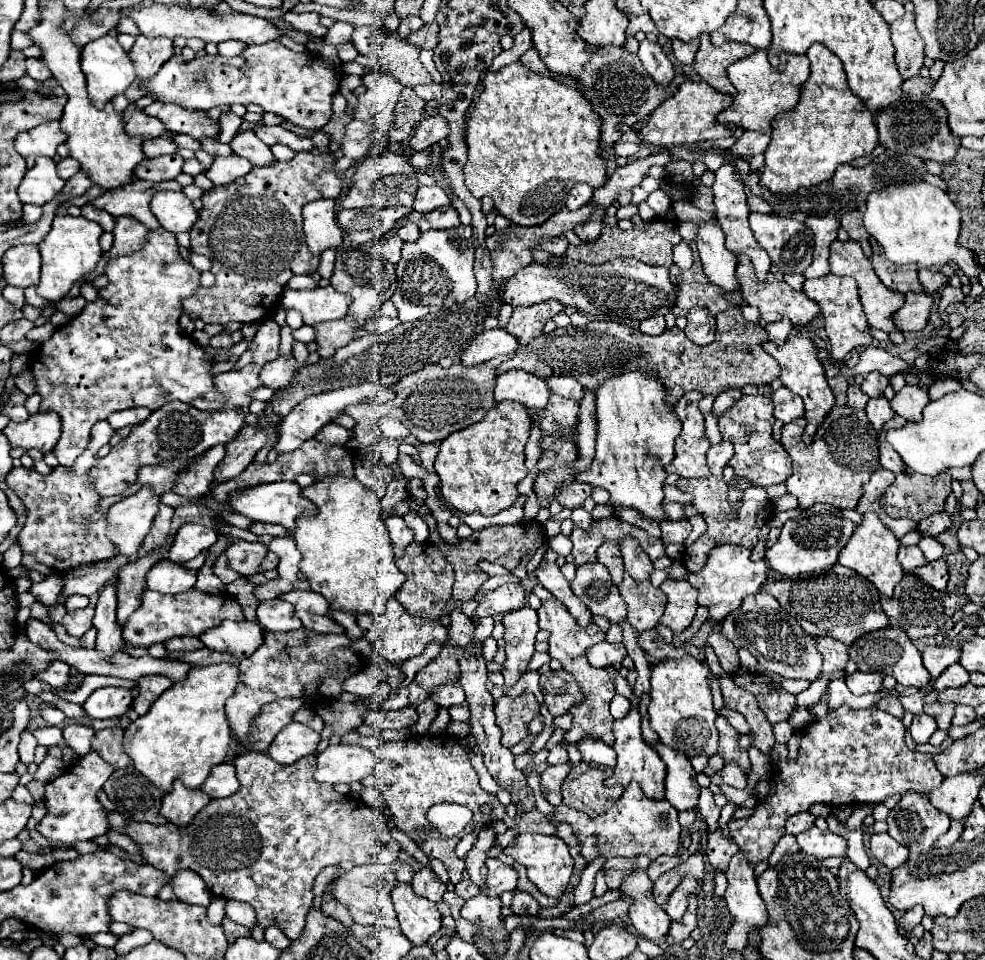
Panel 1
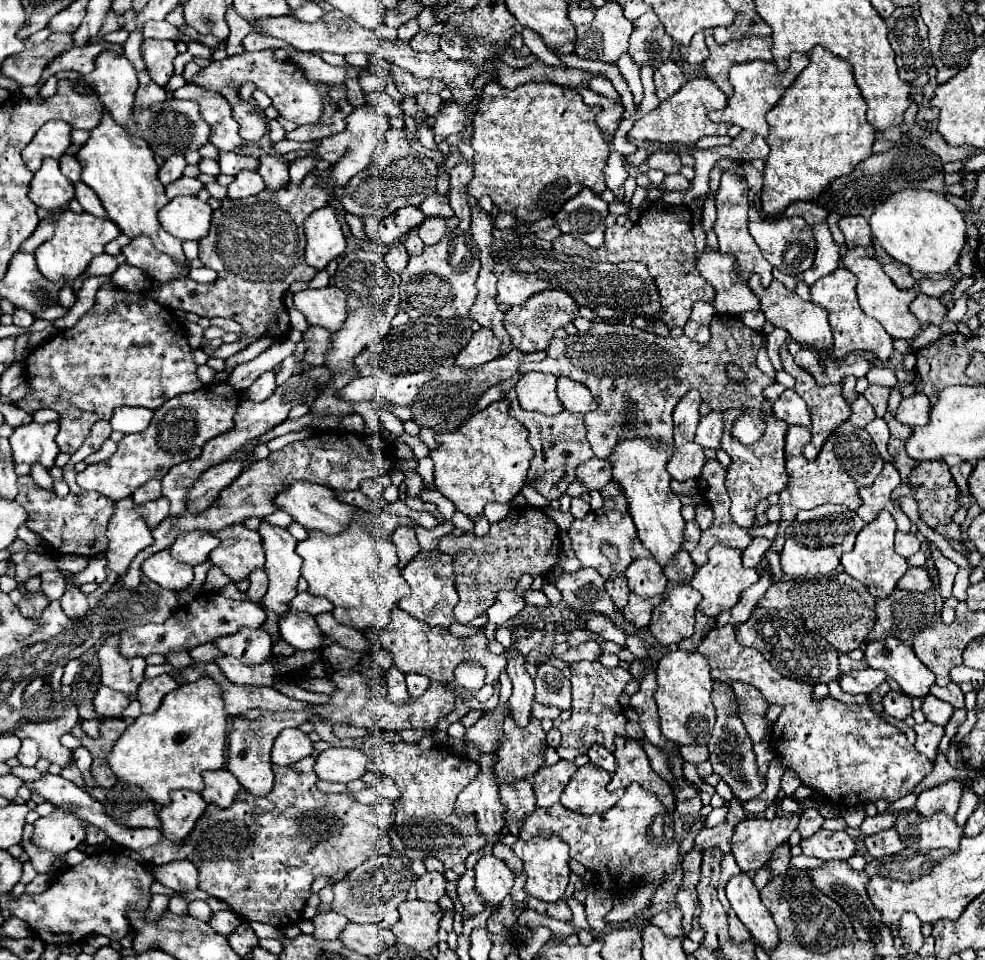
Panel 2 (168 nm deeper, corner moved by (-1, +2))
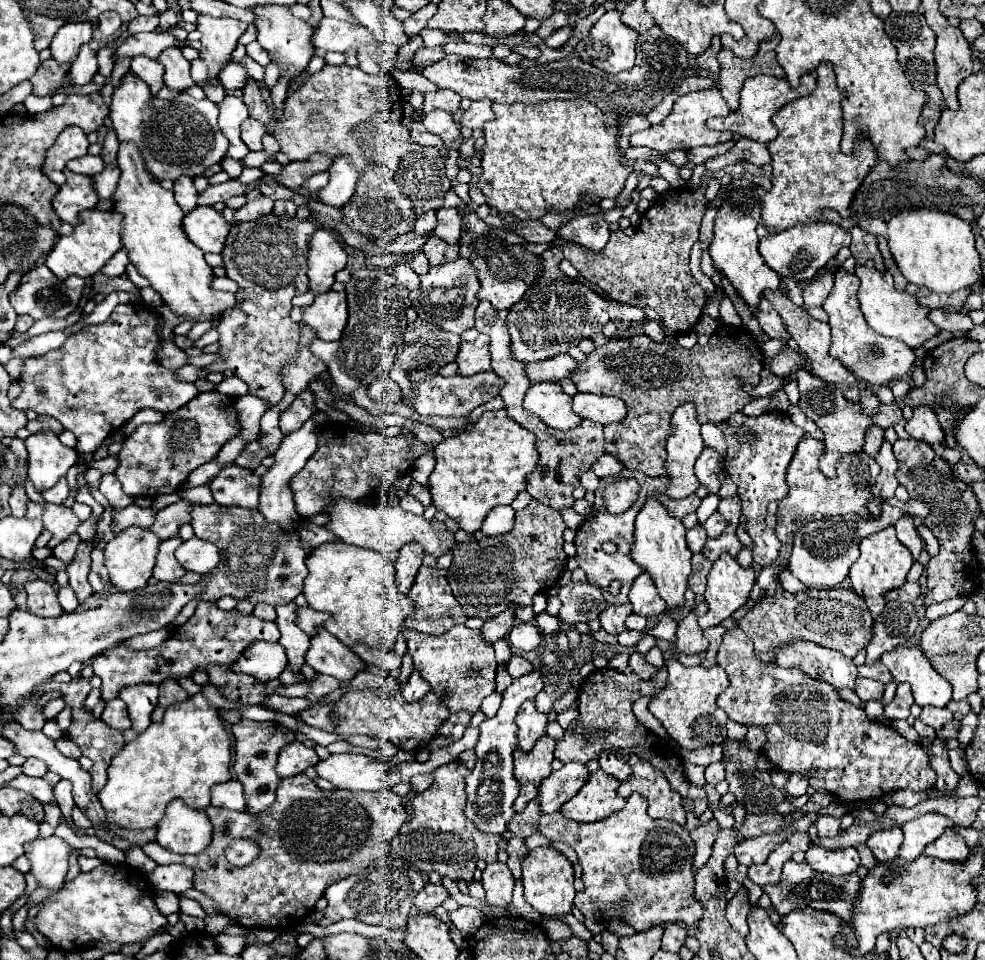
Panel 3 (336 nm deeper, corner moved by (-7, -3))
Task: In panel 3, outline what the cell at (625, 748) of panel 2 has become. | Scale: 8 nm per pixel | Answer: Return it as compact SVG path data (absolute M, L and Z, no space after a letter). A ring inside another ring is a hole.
M637 760L633 764L633 776L621 782L617 790L619 796L631 796L633 792L639 792L645 796L651 818L665 818L681 826L685 824L681 794L671 788L665 774L661 774L659 770L655 770L651 764L643 760Z

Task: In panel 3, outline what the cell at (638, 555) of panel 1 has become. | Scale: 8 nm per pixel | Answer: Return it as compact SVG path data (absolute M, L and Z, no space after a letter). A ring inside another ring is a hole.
M645 572L633 582L633 588L629 592L629 602L633 606L633 612L639 616L659 616L667 610L667 604L657 596L657 588L653 588L653 580L645 576Z

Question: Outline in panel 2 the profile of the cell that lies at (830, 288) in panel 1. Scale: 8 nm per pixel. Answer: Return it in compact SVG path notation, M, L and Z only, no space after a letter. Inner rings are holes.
M843 267L811 285L811 301L829 311L829 325L833 329L833 357L841 359L851 351L871 351L877 359L889 359L893 353L893 339L873 317L861 311L855 285L857 277Z

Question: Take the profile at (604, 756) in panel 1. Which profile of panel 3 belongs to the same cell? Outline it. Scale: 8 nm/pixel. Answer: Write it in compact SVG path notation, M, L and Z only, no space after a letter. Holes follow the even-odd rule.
M603 752L599 756L599 764L601 764L601 770L605 770L611 776L615 776L617 780L627 780L633 774L631 766L625 760L621 760L615 754L611 754L611 752Z

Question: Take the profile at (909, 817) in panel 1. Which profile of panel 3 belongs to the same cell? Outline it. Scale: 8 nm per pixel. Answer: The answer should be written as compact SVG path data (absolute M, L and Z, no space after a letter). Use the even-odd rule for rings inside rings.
M947 828L935 842L931 842L927 848L925 848L925 854L927 856L935 856L939 860L947 860L947 862L959 862L963 864L969 856L969 848L963 840L963 836L957 836L951 828Z

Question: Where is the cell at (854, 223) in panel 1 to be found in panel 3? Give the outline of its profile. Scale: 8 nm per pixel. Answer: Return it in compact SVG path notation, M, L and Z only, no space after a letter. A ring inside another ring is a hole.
M857 226L851 228L849 232L853 236L853 240L849 244L849 250L851 250L853 258L857 260L857 264L865 264L865 262L871 260L875 264L875 268L879 268L883 272L885 266L883 266L883 260L881 260L879 250L877 250L875 236L869 234L869 232L865 232L865 230L861 230L861 228L857 228Z

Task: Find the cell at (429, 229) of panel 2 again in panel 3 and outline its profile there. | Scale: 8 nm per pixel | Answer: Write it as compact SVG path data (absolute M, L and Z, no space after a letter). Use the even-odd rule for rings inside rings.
M431 236L425 244L423 244L423 254L427 256L429 264L431 266L441 266L441 264L447 264L447 262L453 262L459 252L457 252L457 244L445 244L441 238L437 236Z

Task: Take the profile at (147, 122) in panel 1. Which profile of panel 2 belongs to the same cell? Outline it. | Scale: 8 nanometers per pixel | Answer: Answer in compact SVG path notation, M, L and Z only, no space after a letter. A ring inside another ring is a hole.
M147 71L139 73L139 89L135 93L135 103L133 103L133 111L143 111L149 109L157 103L163 103L167 99L167 93L163 87L155 85L151 81L151 77L147 75Z

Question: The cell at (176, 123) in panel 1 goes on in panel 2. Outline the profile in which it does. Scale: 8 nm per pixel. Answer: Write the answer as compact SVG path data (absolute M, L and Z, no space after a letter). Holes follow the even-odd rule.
M189 83L173 91L173 99L191 99L199 105L199 113L203 121L209 123L211 127L209 141L217 149L233 151L243 143L243 139L237 133L239 127L231 117L231 105L221 95L215 95L213 91L203 91L201 87L195 87Z

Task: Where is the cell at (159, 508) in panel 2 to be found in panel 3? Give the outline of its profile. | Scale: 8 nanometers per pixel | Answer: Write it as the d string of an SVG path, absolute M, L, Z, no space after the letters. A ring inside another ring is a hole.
M131 504L121 510L111 508L111 514L113 514L113 522L119 526L119 530L125 530L129 526L149 528L155 520L155 512L151 508L139 508L137 504Z

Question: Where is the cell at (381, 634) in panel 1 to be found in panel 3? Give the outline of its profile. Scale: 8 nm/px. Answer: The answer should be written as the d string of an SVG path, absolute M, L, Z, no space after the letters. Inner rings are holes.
M455 626L439 636L421 634L407 628L403 632L407 636L407 652L413 656L415 668L431 684L431 692L447 702L449 712L479 712L481 700L496 689L498 667L493 646L481 640L481 632L467 626Z

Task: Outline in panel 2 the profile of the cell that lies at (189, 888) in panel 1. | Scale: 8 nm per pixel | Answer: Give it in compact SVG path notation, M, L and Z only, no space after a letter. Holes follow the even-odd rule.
M171 861L167 865L155 867L153 877L161 885L165 885L165 887L177 891L177 893L195 891L197 889L197 883L199 883L197 869L189 861Z

